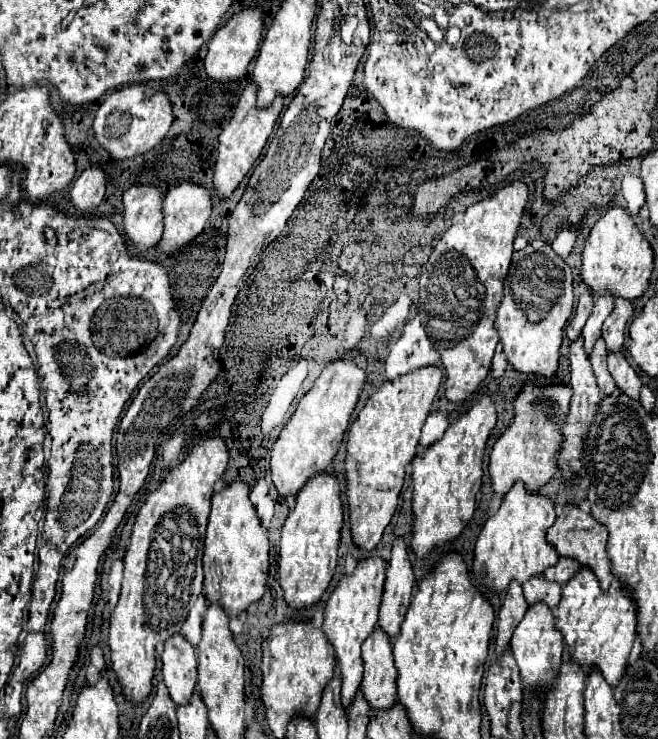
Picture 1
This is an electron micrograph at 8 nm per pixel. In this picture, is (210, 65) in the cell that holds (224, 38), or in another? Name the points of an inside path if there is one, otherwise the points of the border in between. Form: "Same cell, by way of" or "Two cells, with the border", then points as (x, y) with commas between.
Same cell, by way of (223, 54)

